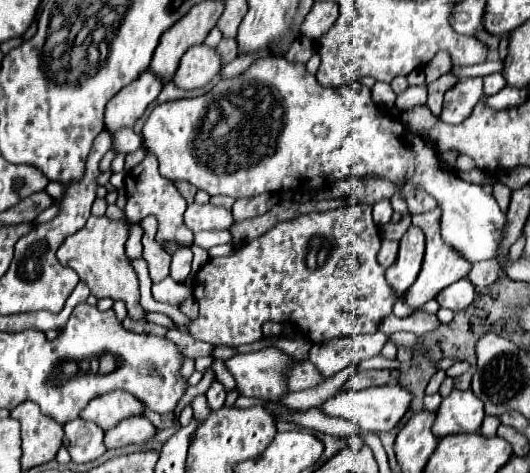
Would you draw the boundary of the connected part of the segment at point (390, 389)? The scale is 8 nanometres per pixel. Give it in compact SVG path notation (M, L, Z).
M385 384L385 386L377 386L377 388L375 386L367 388L367 390L337 392L335 396L331 396L329 400L325 400L321 404L321 412L325 416L349 420L367 432L385 432L399 424L399 420L407 412L409 404L411 404L411 394L405 388L401 388L399 384Z

